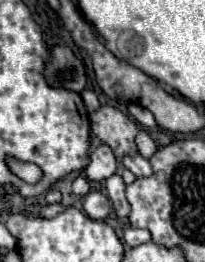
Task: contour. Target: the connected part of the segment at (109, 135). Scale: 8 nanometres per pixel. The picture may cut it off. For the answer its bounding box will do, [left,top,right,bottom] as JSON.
[90,106,138,158]

